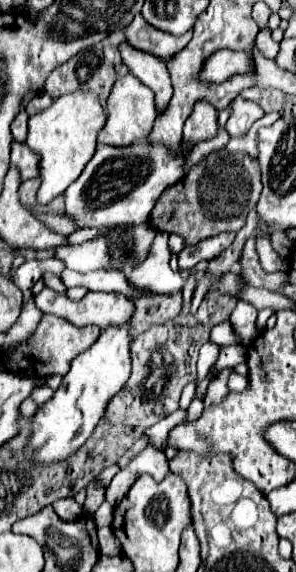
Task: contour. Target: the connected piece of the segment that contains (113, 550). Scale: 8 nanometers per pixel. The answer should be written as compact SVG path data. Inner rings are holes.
M110 526L98 528L98 542L100 542L100 552L106 556L118 556L120 554L120 544L116 536L112 534Z

